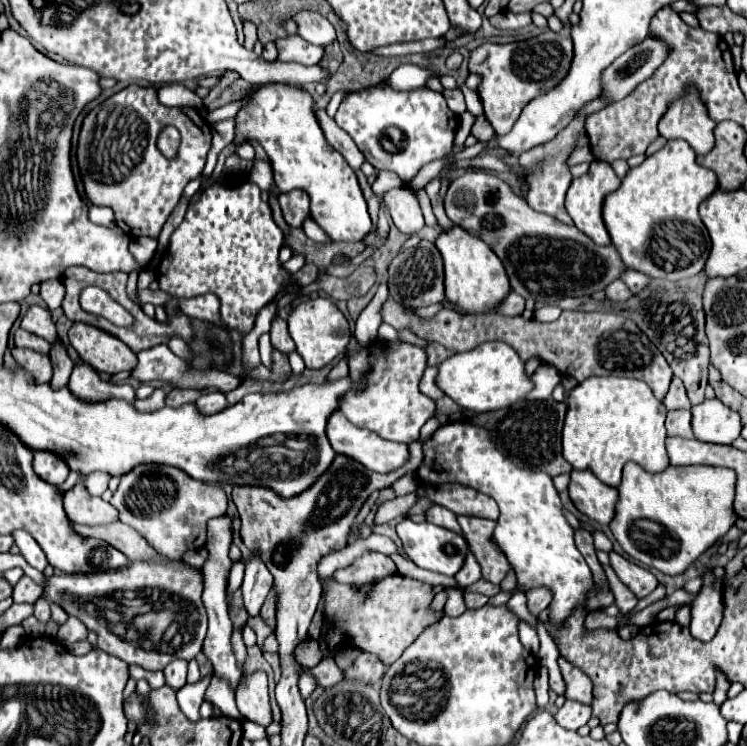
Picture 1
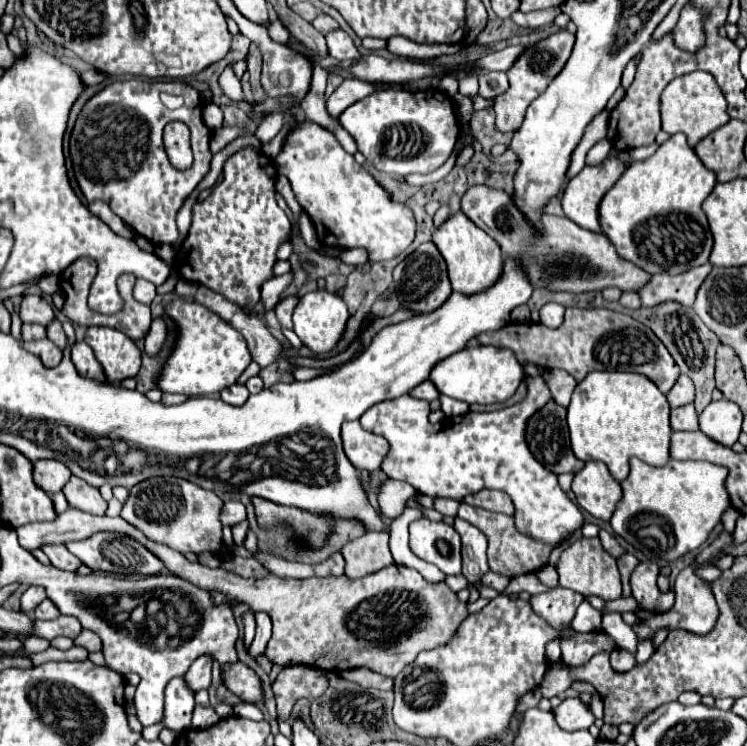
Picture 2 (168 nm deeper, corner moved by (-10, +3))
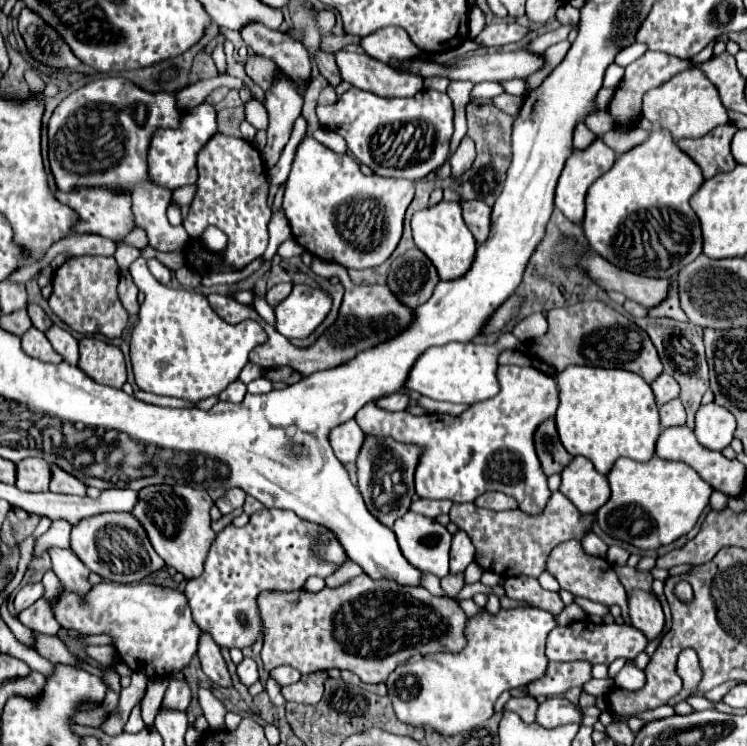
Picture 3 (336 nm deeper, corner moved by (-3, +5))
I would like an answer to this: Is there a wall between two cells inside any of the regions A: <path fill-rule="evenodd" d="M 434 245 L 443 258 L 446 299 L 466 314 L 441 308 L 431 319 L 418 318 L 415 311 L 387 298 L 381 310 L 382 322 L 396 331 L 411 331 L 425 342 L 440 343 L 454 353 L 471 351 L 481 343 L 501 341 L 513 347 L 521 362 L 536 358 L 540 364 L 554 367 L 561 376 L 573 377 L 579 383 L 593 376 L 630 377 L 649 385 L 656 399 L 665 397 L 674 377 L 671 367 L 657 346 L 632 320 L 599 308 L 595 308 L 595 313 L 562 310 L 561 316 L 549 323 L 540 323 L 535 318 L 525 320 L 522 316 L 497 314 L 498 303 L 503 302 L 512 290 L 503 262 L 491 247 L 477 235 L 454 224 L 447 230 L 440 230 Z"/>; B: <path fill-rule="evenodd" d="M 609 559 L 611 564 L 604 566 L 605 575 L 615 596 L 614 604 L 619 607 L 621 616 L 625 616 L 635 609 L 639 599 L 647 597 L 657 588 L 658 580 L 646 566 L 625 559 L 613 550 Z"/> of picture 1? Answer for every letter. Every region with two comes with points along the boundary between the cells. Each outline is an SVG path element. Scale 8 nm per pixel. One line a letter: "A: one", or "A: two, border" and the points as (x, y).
A: two, border (494, 311), (480, 313), (466, 314)
B: two, border (610, 565), (616, 577), (637, 600)

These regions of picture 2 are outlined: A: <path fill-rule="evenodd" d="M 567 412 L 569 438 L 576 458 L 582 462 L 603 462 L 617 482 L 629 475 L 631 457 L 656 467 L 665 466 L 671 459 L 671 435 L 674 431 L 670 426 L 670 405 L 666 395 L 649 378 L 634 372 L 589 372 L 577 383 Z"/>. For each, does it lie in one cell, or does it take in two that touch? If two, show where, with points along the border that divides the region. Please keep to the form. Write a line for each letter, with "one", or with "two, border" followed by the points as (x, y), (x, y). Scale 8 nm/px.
A: one

